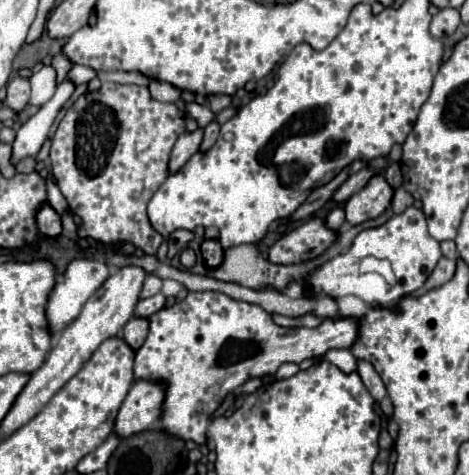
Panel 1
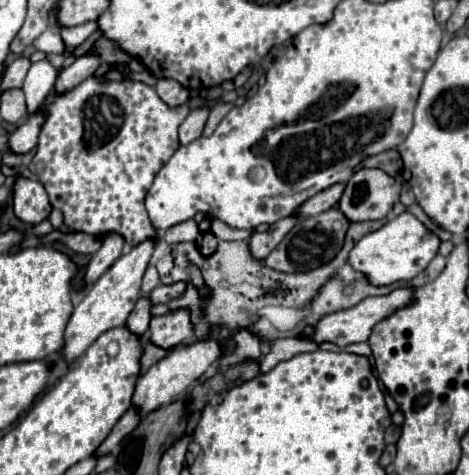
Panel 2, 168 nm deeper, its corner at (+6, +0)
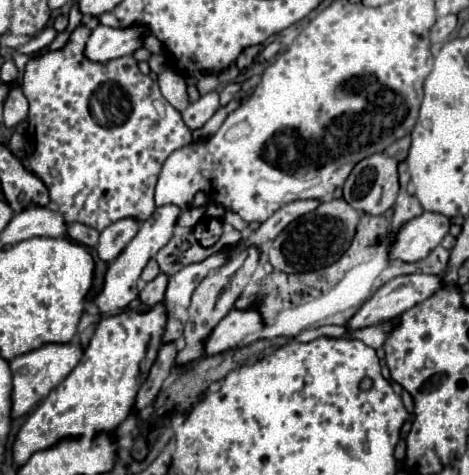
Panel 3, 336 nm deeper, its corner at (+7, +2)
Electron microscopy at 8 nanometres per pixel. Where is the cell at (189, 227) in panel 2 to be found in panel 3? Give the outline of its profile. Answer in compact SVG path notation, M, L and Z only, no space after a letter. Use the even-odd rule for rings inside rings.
M188 207L186 211L182 211L178 225L186 225L193 230L194 226L204 217L204 207Z

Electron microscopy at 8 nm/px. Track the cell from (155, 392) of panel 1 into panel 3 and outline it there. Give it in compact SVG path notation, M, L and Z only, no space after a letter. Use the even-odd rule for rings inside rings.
M232 309L206 339L206 355L216 355L238 347L244 337L258 333L264 327L258 309Z

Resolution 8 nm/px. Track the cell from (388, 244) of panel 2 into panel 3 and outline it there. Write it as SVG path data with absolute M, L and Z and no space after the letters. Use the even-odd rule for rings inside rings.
M422 213L420 217L414 217L408 221L402 231L396 235L396 239L388 247L388 259L414 263L440 245L444 235L450 229L450 219L440 213Z

